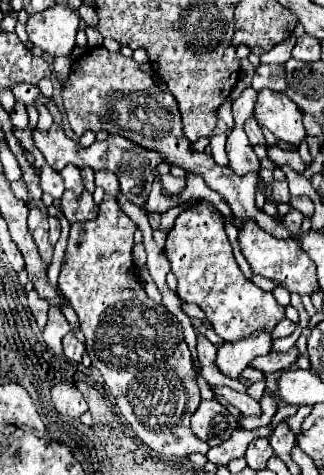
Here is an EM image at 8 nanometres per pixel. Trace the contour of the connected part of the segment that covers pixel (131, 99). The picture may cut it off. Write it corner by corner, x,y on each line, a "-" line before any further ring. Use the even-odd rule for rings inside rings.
104,46
86,50
78,60
74,60
68,82
62,84
62,102
70,128
74,130
76,136
82,136
88,130
92,130
94,134
98,134
100,130
106,130
108,134
120,134
146,150
158,152
160,158
170,166
180,166
188,172
200,174
212,190
216,190
226,198
234,216
240,222
252,218
262,230
266,230
276,238
300,240
300,234
288,232
284,224
280,224
278,220
256,208
254,194
258,174
236,176
230,168
218,166
204,152
198,154
190,150
190,142
184,140
182,134
180,110
174,96
170,92
164,94
156,86
152,76
140,70
140,66
132,58
124,58
120,52
108,52

